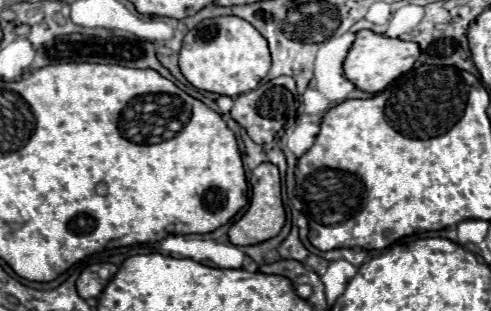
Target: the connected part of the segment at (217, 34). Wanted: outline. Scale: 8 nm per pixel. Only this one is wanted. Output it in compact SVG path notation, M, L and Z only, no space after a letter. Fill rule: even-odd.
M216 17L216 19L204 19L196 29L190 29L182 41L180 49L180 71L182 75L200 91L210 91L216 95L228 95L236 97L242 93L248 93L258 87L258 83L266 77L270 69L270 51L268 41L244 19L240 17Z

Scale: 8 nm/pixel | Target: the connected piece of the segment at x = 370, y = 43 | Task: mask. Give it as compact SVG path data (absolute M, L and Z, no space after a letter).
M360 31L356 33L356 41L352 43L350 53L344 61L344 75L360 91L376 95L384 91L394 79L408 73L418 57L420 57L420 47L412 41L390 39L384 35L376 35L372 31Z

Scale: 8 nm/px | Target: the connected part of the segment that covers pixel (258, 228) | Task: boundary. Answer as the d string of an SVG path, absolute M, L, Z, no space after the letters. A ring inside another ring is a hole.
M260 163L250 177L250 185L252 185L252 201L250 201L250 209L240 217L240 221L236 221L230 231L228 237L232 241L232 245L244 247L244 245L258 245L264 243L272 237L276 237L280 233L280 229L286 223L286 211L282 207L282 197L280 197L280 175L278 175L278 167L272 163Z

